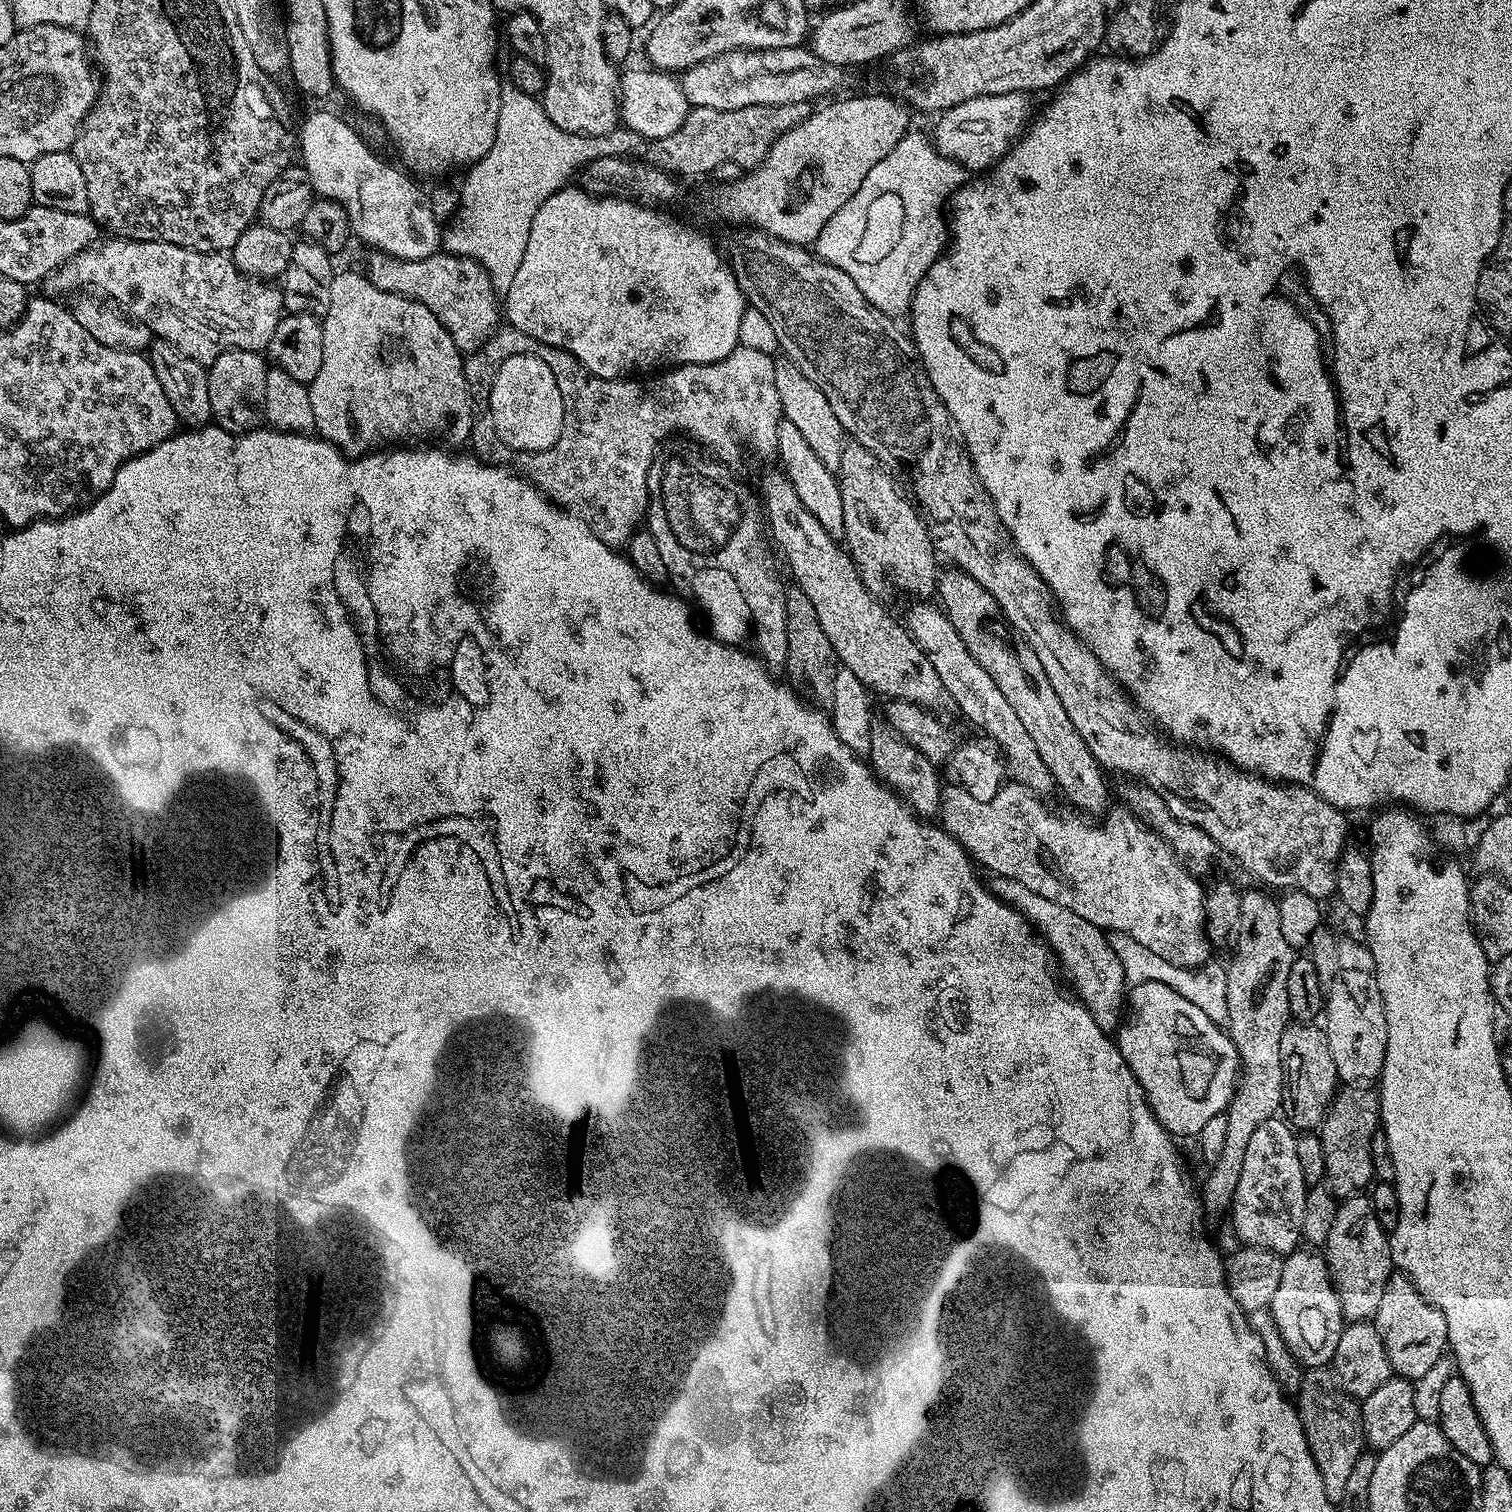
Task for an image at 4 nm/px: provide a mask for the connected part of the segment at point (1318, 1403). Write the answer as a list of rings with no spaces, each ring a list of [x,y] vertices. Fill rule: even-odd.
[[[1331,1367],[1309,1368],[1303,1374],[1305,1376],[1301,1378],[1300,1384],[1308,1389],[1294,1396],[1296,1411],[1300,1414],[1308,1449],[1318,1466],[1318,1474],[1322,1476],[1326,1498],[1338,1502],[1342,1494],[1346,1494],[1346,1482],[1354,1471],[1354,1462],[1358,1462],[1358,1458],[1366,1452],[1360,1404],[1355,1396],[1340,1389]]]

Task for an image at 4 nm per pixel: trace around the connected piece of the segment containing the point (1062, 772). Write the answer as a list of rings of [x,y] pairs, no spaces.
[[[948,566],[945,572],[943,569],[939,573],[935,595],[940,596],[939,603],[958,630],[966,650],[970,650],[982,670],[994,678],[994,686],[1002,690],[1006,702],[1010,702],[1018,719],[1026,725],[1057,789],[1061,793],[1064,791],[1064,796],[1073,804],[1073,809],[1092,818],[1103,817],[1110,808],[1105,769],[1094,758],[1090,746],[1086,746],[1082,734],[1074,730],[1074,722],[1070,722],[1070,714],[1066,714],[1058,694],[1054,694],[1054,686],[1050,686],[1050,678],[1046,678],[1046,670],[1042,667],[1038,654],[1034,654],[1030,642],[1023,640],[1019,632],[1009,626],[994,594],[990,594],[982,582],[970,578],[970,574],[961,568]]]

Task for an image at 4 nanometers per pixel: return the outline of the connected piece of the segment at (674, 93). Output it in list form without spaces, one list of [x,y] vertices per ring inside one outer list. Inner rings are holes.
[[[651,67],[632,68],[621,75],[618,80],[620,98],[620,118],[623,127],[642,134],[649,142],[655,142],[672,136],[682,122],[686,122],[686,114],[690,105],[682,90],[679,79],[663,70]]]

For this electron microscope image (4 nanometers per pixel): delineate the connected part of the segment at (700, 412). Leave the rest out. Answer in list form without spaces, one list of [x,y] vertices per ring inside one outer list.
[[[511,326],[497,327],[496,331],[488,337],[484,345],[476,352],[467,353],[464,356],[464,373],[466,374],[466,386],[468,393],[472,399],[473,405],[488,405],[490,402],[490,386],[494,386],[494,378],[498,374],[498,370],[502,366],[502,362],[506,362],[506,358],[514,358],[514,354],[530,354],[534,358],[542,358],[542,362],[546,362],[546,366],[550,366],[550,371],[554,373],[554,378],[558,382],[558,390],[562,390],[562,402],[564,406],[564,425],[562,426],[562,434],[558,438],[558,442],[554,442],[554,446],[550,446],[545,452],[535,453],[534,460],[536,464],[532,464],[526,471],[526,476],[531,483],[535,484],[549,500],[558,508],[564,509],[572,516],[575,516],[581,524],[585,524],[591,532],[602,542],[606,542],[611,548],[620,550],[628,543],[628,539],[638,531],[645,523],[646,513],[648,511],[648,471],[652,469],[654,461],[657,459],[656,447],[671,434],[672,431],[685,432],[688,436],[700,440],[700,444],[704,448],[709,448],[711,455],[717,461],[723,462],[725,465],[733,466],[740,460],[740,447],[745,444],[750,451],[756,456],[772,456],[777,455],[778,446],[778,430],[782,421],[785,419],[782,408],[782,401],[778,396],[778,387],[775,381],[775,372],[777,361],[772,361],[773,357],[769,353],[754,348],[745,348],[737,346],[730,355],[722,358],[713,364],[682,364],[679,366],[669,367],[667,370],[657,371],[648,380],[648,384],[644,380],[632,380],[636,378],[621,378],[619,380],[607,380],[601,376],[595,376],[590,370],[586,370],[586,366],[570,355],[569,352],[562,348],[555,348],[549,344],[544,344],[541,340],[535,340],[530,334],[522,334],[522,330]]]

